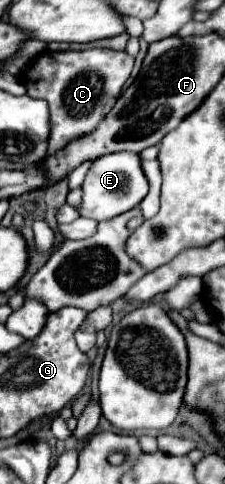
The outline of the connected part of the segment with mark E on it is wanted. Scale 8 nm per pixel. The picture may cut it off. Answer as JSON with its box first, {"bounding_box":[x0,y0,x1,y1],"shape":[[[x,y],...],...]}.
{"bounding_box":[79,153,149,221],"shape":[[[109,153],[93,161],[85,183],[83,183],[83,201],[79,205],[79,215],[95,221],[113,219],[133,207],[137,207],[149,191],[147,177],[141,169],[141,161],[137,153]]]}

